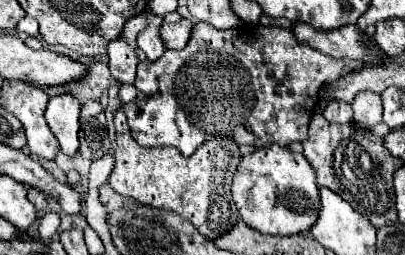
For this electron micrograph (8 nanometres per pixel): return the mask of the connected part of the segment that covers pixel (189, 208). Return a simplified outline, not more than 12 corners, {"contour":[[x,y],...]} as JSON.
{"contour":[[115,113],[109,185],[207,239],[237,223],[237,143],[191,157],[135,143]]}

